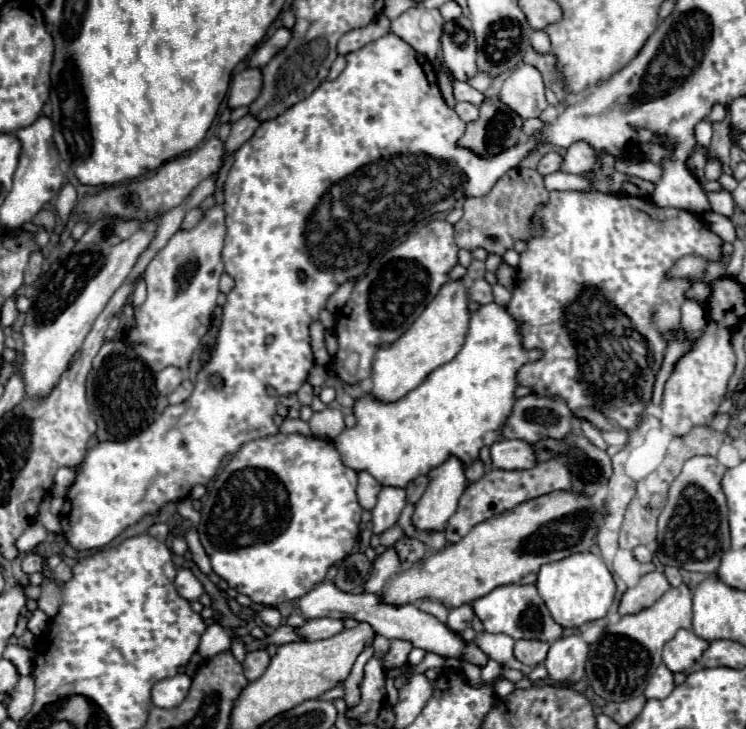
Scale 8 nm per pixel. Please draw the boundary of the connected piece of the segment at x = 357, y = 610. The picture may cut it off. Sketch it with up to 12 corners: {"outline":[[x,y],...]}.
{"outline":[[333,582],[299,600],[305,618],[355,618],[377,634],[485,668],[489,656],[413,604]]}

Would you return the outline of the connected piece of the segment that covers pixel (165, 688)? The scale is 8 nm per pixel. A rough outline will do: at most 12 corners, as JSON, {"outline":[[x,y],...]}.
{"outline":[[187,674],[157,682],[151,700],[159,708],[175,708],[191,686]]}

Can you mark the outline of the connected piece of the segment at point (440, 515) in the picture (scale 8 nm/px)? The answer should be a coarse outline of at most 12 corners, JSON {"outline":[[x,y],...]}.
{"outline":[[453,456],[429,472],[413,526],[443,532],[467,480]]}

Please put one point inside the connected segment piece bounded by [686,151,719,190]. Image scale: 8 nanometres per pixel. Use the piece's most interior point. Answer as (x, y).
(696, 162)

